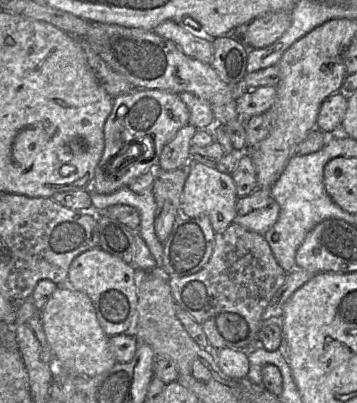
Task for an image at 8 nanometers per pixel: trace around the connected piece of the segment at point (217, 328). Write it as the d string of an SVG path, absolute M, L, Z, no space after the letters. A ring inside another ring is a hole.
M231 223L225 230L215 234L215 242L213 253L208 263L197 273L183 276L183 277L170 277L169 284L172 291L172 296L175 303L179 304L190 316L193 318L203 329L209 343L209 349L212 351L218 351L223 348L230 348L234 350L247 351L258 347L257 335L262 326L262 314L265 308L268 306L270 300L277 292L277 290L284 284L287 277L287 273L277 263L268 242L264 236L254 231L248 230L238 224Z

